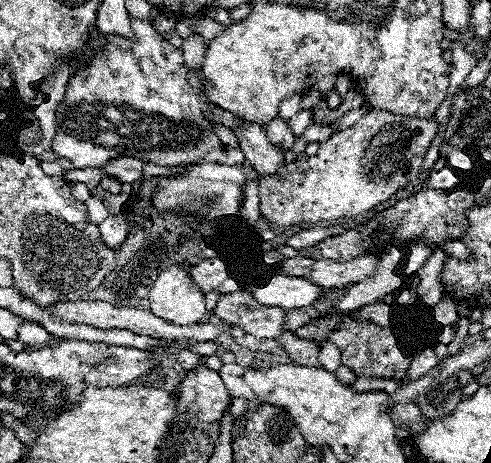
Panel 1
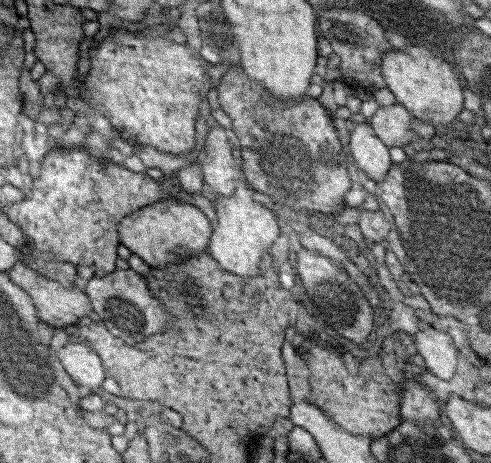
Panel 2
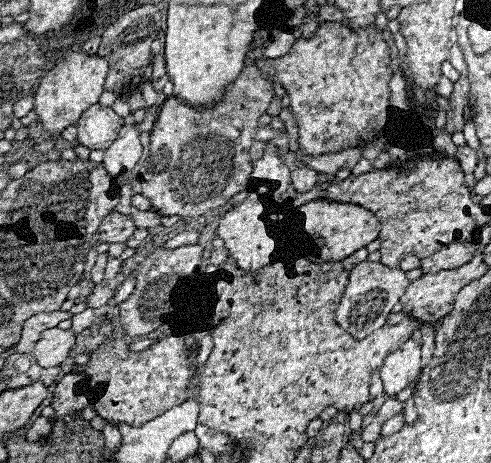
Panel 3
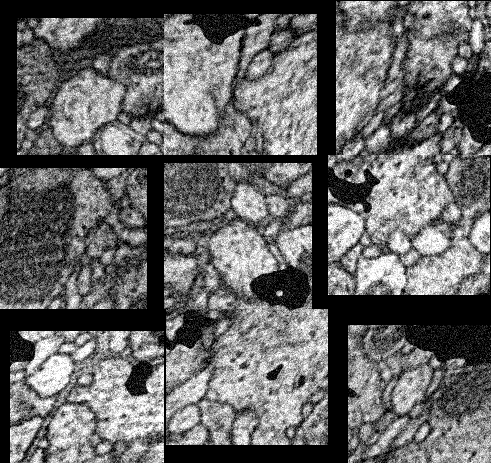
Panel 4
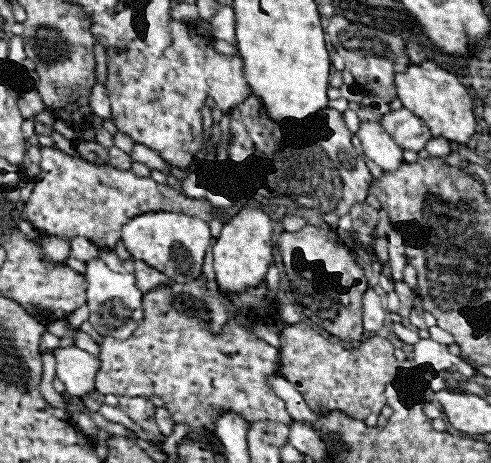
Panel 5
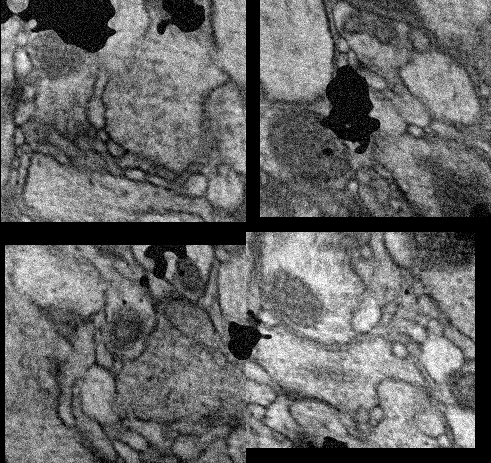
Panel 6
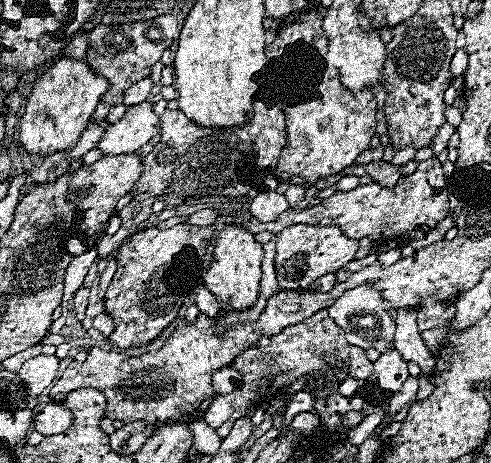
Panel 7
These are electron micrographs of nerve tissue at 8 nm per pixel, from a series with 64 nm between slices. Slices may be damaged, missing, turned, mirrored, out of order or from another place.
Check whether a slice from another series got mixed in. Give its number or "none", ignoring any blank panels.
1

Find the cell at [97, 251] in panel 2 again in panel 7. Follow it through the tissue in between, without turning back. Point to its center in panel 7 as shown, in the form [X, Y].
[418, 200]

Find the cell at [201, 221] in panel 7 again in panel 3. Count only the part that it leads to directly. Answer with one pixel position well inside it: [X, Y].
[186, 238]

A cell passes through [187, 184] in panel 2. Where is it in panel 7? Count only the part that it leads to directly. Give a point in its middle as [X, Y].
[296, 194]

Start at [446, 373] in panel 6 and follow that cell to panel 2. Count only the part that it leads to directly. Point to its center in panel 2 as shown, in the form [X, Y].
[438, 351]

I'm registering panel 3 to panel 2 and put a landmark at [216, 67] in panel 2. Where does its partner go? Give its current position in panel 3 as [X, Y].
[271, 62]

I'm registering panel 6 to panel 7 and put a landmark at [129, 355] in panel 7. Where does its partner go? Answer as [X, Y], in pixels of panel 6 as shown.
[342, 350]

